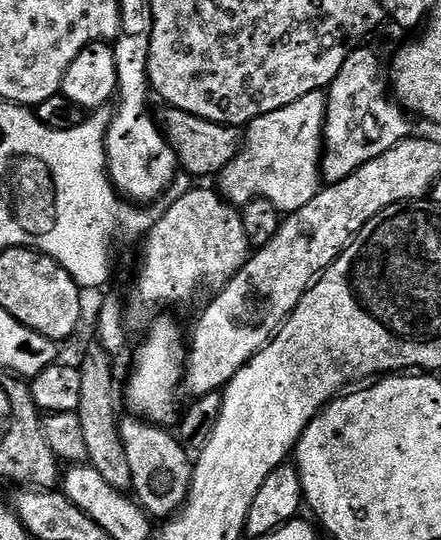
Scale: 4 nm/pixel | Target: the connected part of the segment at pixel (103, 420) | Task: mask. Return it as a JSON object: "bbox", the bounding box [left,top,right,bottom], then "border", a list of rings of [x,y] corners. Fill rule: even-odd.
{"bbox":[76,348,132,492],"border":[[[101,348],[90,350],[86,359],[80,362],[80,404],[76,413],[80,416],[80,425],[84,432],[84,441],[88,448],[86,462],[112,484],[112,488],[126,492],[132,487],[132,468],[128,468],[128,452],[124,452],[124,440],[120,436],[120,390],[114,387],[114,370],[110,367],[111,355]]]}

